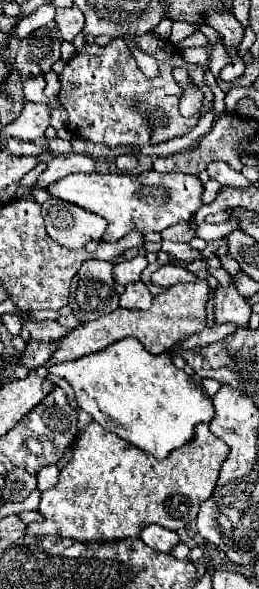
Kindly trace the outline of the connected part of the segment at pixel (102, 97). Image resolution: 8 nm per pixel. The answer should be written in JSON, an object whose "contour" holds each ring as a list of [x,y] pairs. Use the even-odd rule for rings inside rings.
{"contour":[[[152,31],[146,35],[136,37],[136,47],[158,61],[158,75],[146,77],[130,47],[124,39],[114,39],[108,45],[82,45],[76,55],[66,63],[64,71],[58,75],[60,79],[60,95],[58,101],[64,105],[68,113],[68,131],[92,141],[102,143],[106,147],[144,147],[164,143],[172,137],[182,137],[190,133],[190,129],[198,123],[198,119],[212,107],[212,91],[204,83],[204,67],[190,65],[180,57],[176,45],[166,39],[158,39]],[[174,67],[186,67],[192,83],[202,91],[204,101],[202,109],[194,115],[184,119],[178,111],[180,97],[184,89],[172,77]],[[132,101],[142,101],[142,111],[132,111]]]}

